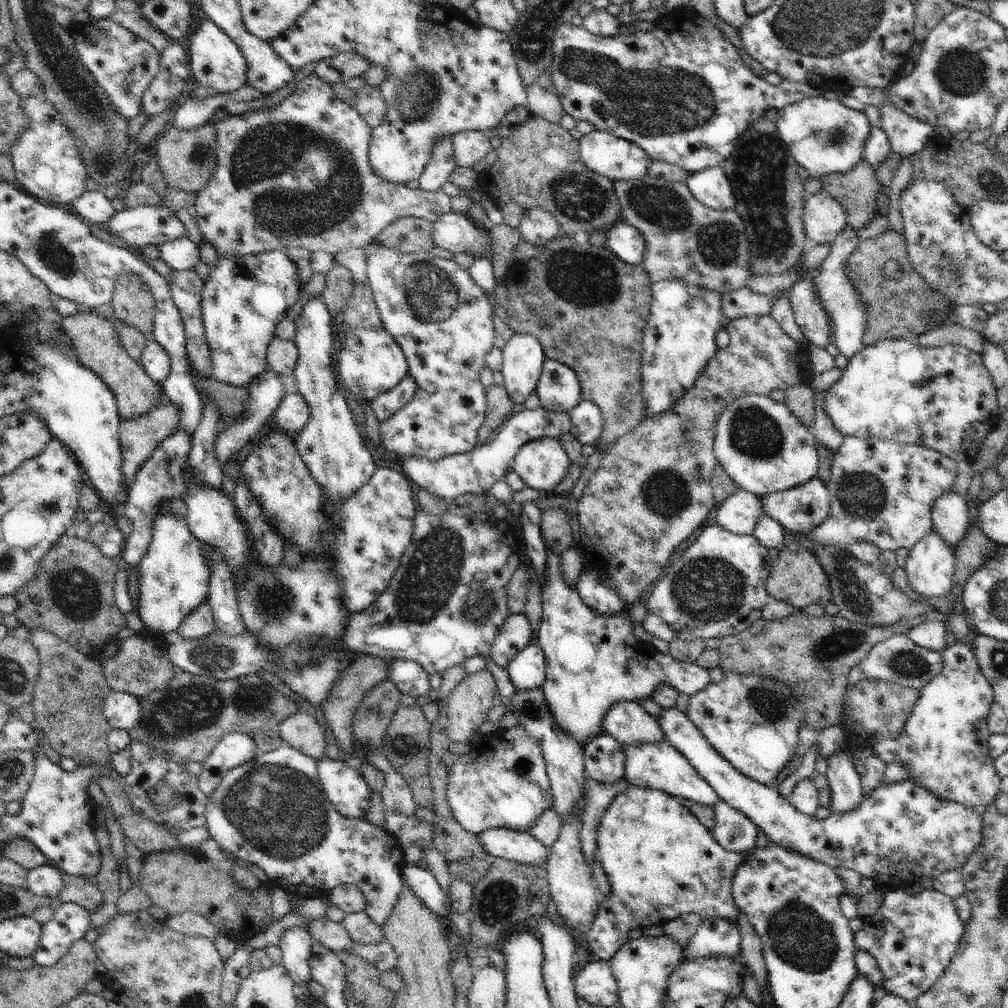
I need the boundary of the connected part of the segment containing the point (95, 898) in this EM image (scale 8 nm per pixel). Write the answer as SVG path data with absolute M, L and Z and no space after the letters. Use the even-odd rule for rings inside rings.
M64 874L65 887L57 897L60 903L76 903L79 907L84 907L90 912L97 911L104 900L102 896L102 886L97 882L88 882L84 877Z

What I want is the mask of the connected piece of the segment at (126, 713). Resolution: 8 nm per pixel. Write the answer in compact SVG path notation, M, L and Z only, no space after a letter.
M112 690L106 696L103 715L113 729L130 732L138 726L142 712L141 700L133 694Z

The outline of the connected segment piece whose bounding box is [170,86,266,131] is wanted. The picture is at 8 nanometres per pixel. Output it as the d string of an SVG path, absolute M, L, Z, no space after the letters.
M244 86L238 92L225 92L204 98L189 98L179 106L172 117L170 126L177 130L190 130L204 126L216 113L218 108L222 108L226 103L232 101L236 103L251 102L266 95L256 88Z

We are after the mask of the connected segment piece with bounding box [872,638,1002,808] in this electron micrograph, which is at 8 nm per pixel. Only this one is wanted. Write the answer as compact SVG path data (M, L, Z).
M970 638L960 643L954 644L951 641L948 644L948 647L943 650L943 669L921 689L921 695L915 702L915 707L903 726L899 738L876 743L872 748L873 754L887 765L890 763L905 765L908 769L908 779L936 798L973 808L980 804L987 807L994 803L1002 779L998 776L989 755L990 734L987 729L987 716L995 701L995 694L992 685L981 673L972 644L973 640Z

